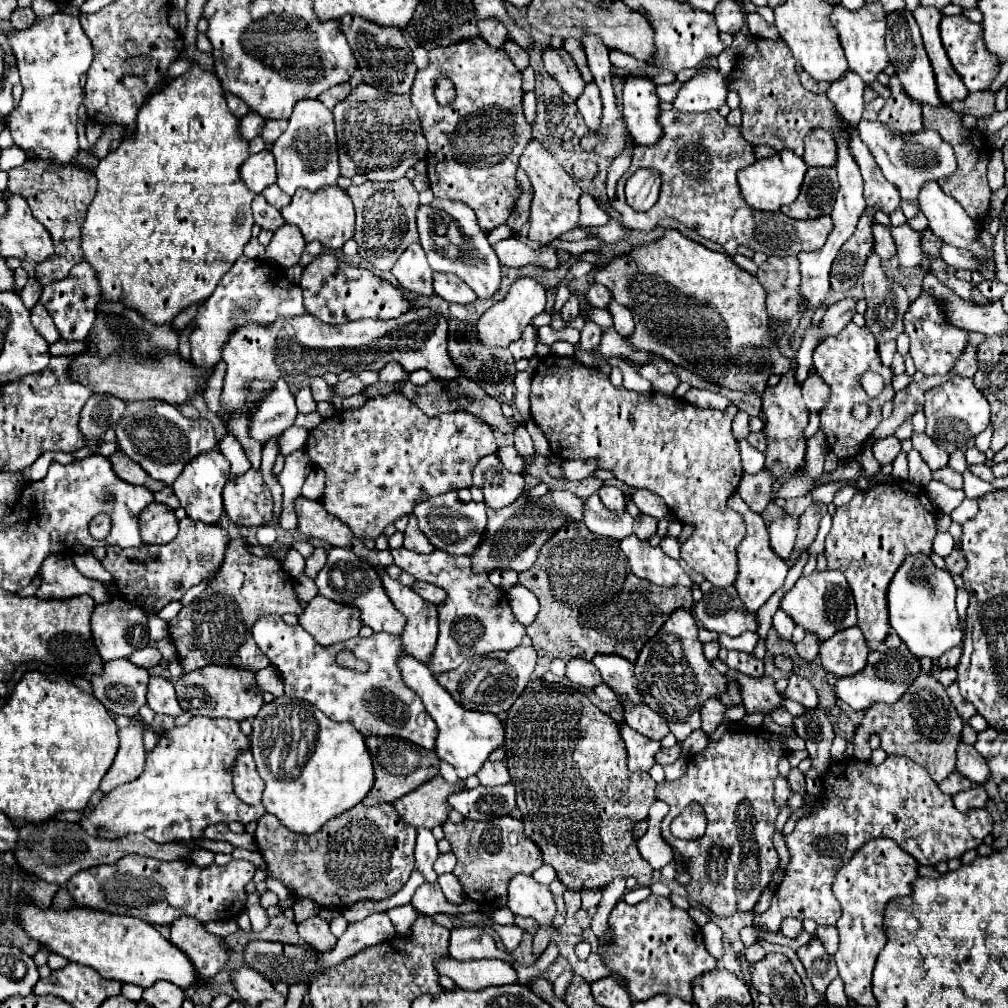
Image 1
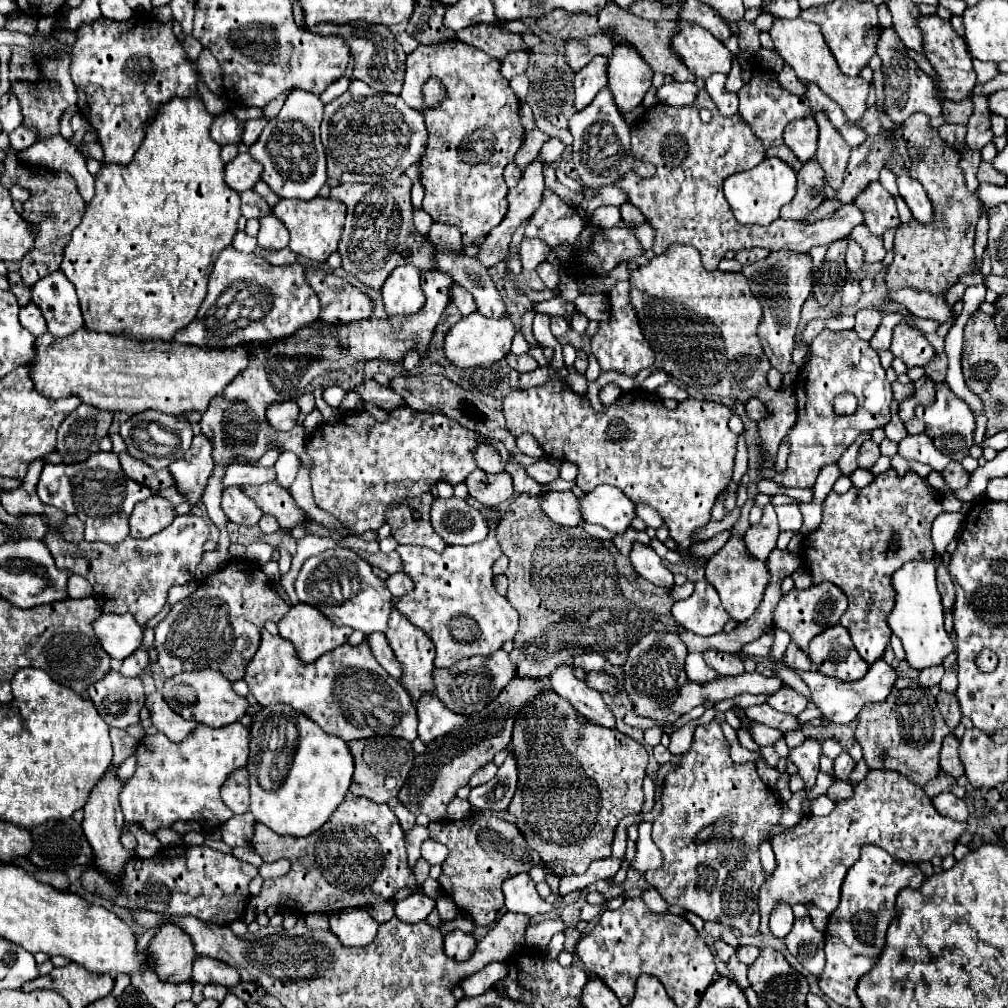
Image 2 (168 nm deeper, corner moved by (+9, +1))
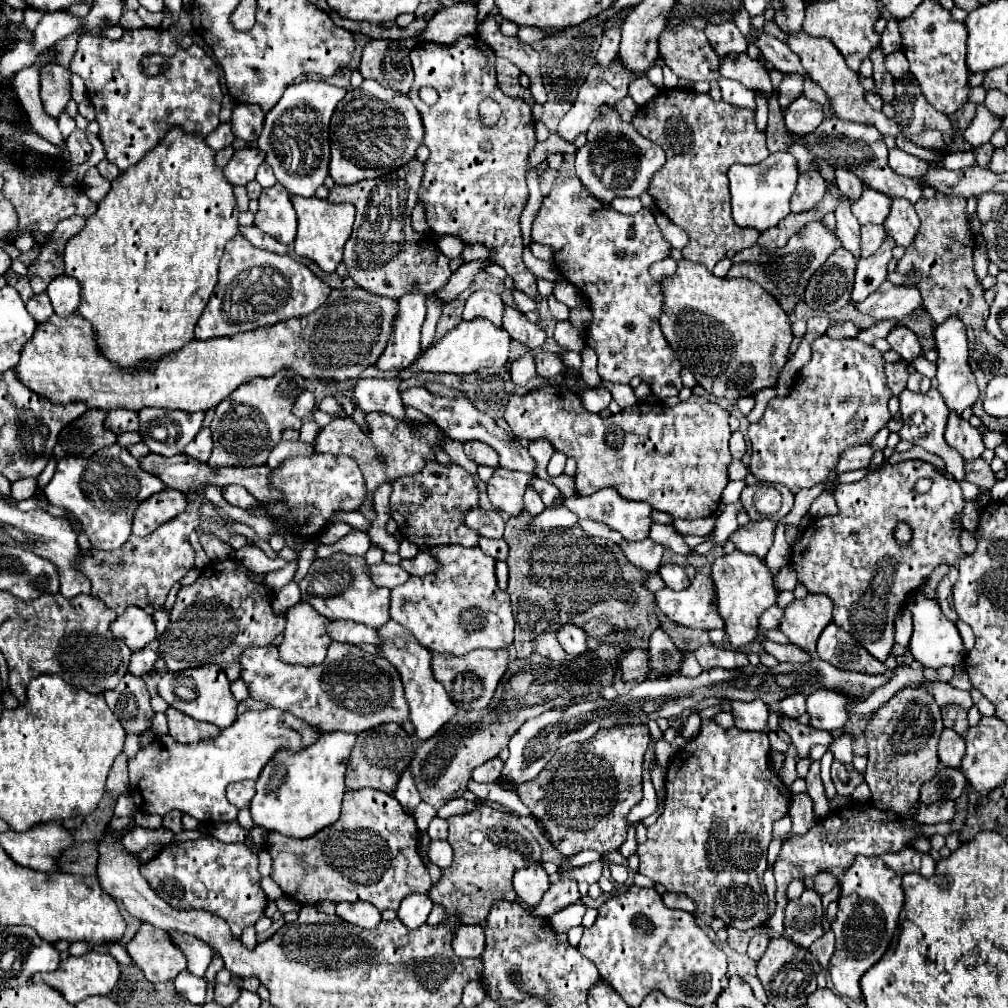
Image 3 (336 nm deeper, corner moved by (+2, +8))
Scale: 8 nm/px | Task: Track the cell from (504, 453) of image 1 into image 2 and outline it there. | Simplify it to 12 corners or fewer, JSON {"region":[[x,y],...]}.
{"region":[[479,445],[475,463],[481,471],[499,473],[503,463],[491,447]]}

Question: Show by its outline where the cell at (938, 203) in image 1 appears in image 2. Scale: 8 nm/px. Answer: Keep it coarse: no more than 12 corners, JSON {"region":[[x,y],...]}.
{"region":[[897,177],[899,195],[919,223],[933,221],[933,205],[923,185]]}

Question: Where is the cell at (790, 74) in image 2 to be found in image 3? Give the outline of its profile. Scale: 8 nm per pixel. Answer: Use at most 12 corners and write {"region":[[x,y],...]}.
{"region":[[784,74],[780,106],[786,110],[802,92],[802,76]]}

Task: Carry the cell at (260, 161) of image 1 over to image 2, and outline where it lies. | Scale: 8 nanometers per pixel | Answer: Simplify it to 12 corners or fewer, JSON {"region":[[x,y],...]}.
{"region":[[241,153],[225,165],[225,183],[233,191],[253,189],[261,163]]}

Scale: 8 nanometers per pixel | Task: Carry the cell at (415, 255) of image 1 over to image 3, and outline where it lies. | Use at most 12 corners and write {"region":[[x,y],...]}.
{"region":[[404,292],[380,370],[408,368],[422,352],[426,292]]}

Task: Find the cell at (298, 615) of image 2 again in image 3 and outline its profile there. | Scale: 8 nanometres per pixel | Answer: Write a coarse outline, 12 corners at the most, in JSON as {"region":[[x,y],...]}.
{"region":[[310,604],[286,612],[280,658],[322,664],[330,620]]}

